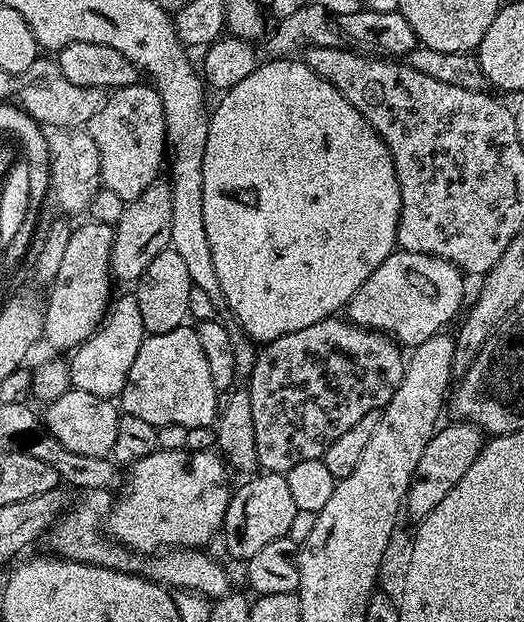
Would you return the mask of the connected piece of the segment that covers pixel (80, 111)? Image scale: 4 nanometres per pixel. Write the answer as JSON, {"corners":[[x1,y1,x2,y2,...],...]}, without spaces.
{"corners":[[40,57,25,69,25,73,17,76,17,103,30,119,44,128,65,127,74,129,86,128,92,117,101,111,109,94,106,87,90,87,89,85,73,85,73,81,61,73,58,62,54,58]]}

